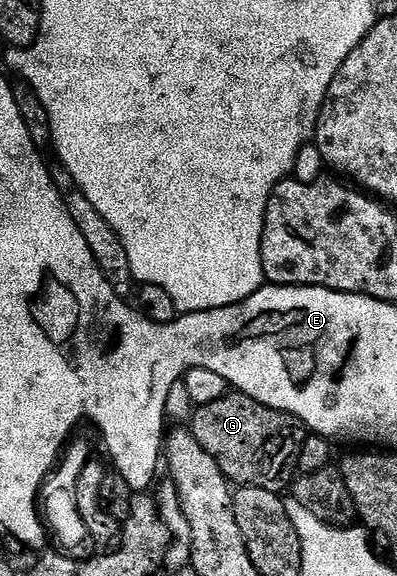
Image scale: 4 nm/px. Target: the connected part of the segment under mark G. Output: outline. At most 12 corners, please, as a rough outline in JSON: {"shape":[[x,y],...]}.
{"shape":[[239,393],[190,430],[229,484],[289,490],[306,428]]}

